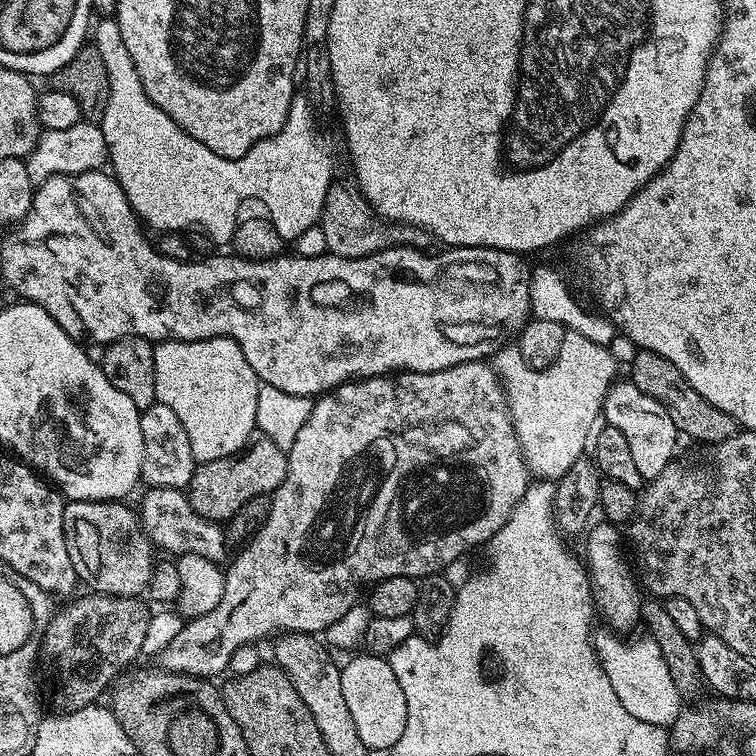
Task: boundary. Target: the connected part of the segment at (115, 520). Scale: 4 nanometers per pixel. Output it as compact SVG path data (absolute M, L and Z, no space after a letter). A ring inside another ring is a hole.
M73 500L64 505L64 537L70 562L76 571L76 579L81 585L89 584L93 593L106 596L139 597L147 593L148 583L154 569L154 545L141 527L140 517L135 507L127 508L127 503L110 500Z

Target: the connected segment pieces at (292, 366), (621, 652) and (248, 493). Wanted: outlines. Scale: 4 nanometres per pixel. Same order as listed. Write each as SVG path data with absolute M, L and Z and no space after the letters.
M104 170L83 172L77 176L51 176L45 184L35 189L32 208L11 233L12 241L4 248L4 280L12 288L20 288L25 301L37 304L70 338L77 342L93 340L99 346L107 346L113 340L121 340L123 336L141 336L153 342L166 340L209 340L215 336L229 336L246 354L246 362L250 362L250 370L259 378L261 385L269 384L280 391L294 396L309 398L319 397L339 387L345 381L370 376L386 376L397 372L437 372L450 366L464 364L468 360L483 361L495 357L501 348L515 341L530 320L529 309L529 269L515 252L496 248L454 248L429 254L427 251L416 251L412 248L382 249L366 257L348 258L331 254L324 256L286 256L279 254L271 259L250 260L243 256L212 256L209 260L175 260L164 257L157 245L148 241L149 233L142 227L142 221L132 208L123 192L123 186L112 174Z
M608 628L601 632L599 629L593 635L592 644L602 670L610 678L610 686L614 686L614 694L618 694L618 702L622 702L634 718L667 729L678 718L682 695L670 676L658 644L648 634L642 635L641 640L623 640L619 631Z
M254 434L232 456L197 464L186 495L198 514L202 514L207 520L226 522L235 512L242 510L242 506L246 506L250 498L272 494L286 478L287 462L285 449L266 435Z

